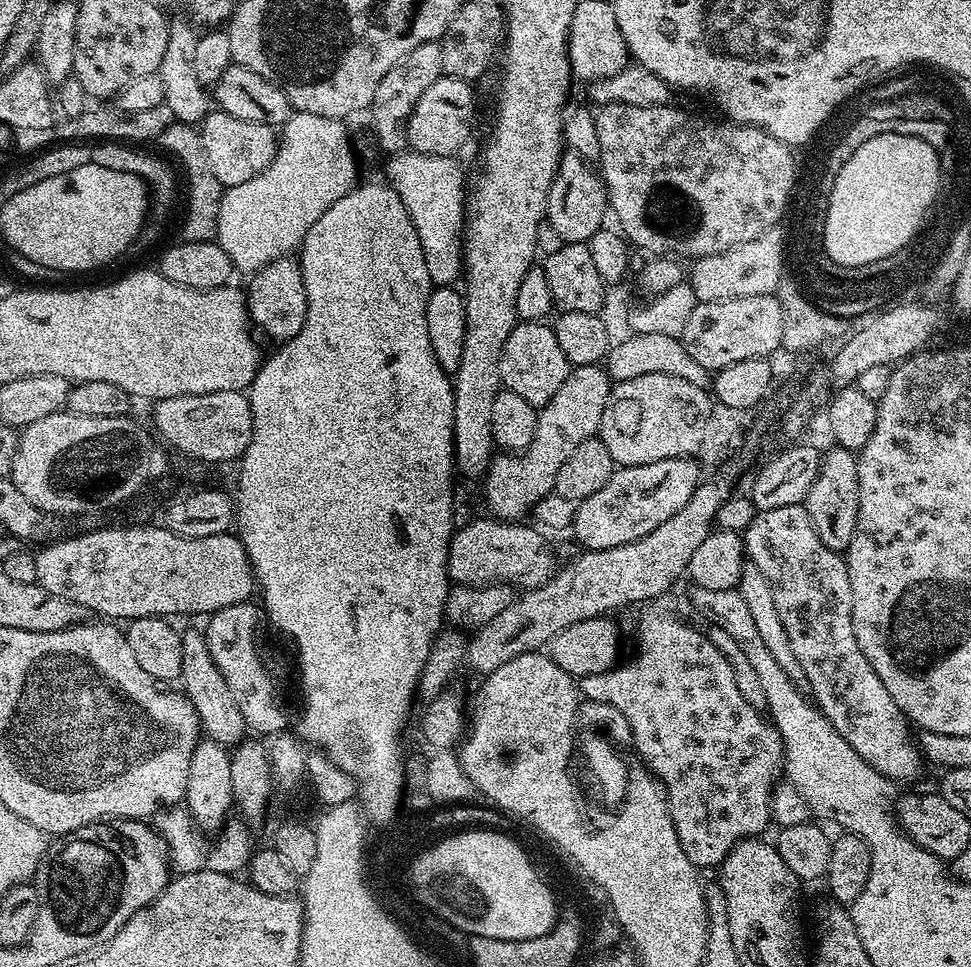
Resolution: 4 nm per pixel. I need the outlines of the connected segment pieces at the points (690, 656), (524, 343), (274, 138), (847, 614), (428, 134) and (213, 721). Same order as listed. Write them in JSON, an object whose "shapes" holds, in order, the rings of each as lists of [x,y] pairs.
{"shapes":[[[[666,595],[647,601],[639,609],[639,612],[641,611],[640,617],[636,620],[637,656],[630,657],[625,664],[623,662],[617,663],[615,666],[606,669],[605,672],[579,677],[578,692],[584,700],[610,702],[610,706],[614,706],[614,710],[619,710],[626,718],[626,722],[630,724],[630,734],[632,735],[631,747],[636,748],[635,755],[664,785],[664,793],[668,795],[668,813],[674,824],[674,830],[678,834],[682,854],[686,854],[686,858],[690,858],[690,862],[698,870],[715,869],[728,857],[735,844],[740,843],[741,840],[759,837],[767,830],[768,824],[770,825],[772,820],[772,790],[782,776],[784,743],[778,734],[778,730],[766,719],[765,713],[759,708],[750,706],[750,702],[746,702],[746,698],[742,698],[742,693],[734,682],[734,670],[730,666],[730,662],[726,662],[722,650],[718,650],[718,646],[714,646],[714,642],[710,642],[707,634],[703,631],[699,632],[696,628],[691,628],[676,613],[676,604],[672,599],[671,595]]],[[[520,322],[515,330],[506,338],[506,346],[502,346],[500,359],[500,382],[507,391],[518,394],[518,398],[526,398],[533,408],[543,408],[554,394],[566,382],[570,365],[566,354],[562,354],[562,346],[558,346],[555,327],[544,322]]],[[[212,110],[198,128],[202,150],[206,150],[206,160],[214,170],[214,176],[225,189],[242,186],[242,182],[250,182],[262,170],[274,162],[278,147],[278,132],[271,124],[262,122],[246,122],[242,118],[234,118],[219,110]]],[[[803,504],[757,511],[754,522],[750,522],[742,539],[747,559],[758,566],[766,582],[770,582],[774,603],[782,617],[782,626],[790,637],[790,646],[802,670],[806,670],[810,696],[816,707],[832,723],[834,730],[838,730],[838,734],[842,734],[842,738],[846,738],[846,742],[850,742],[850,746],[854,746],[854,750],[858,750],[858,754],[862,754],[862,758],[887,780],[903,785],[918,779],[920,771],[926,768],[926,761],[920,755],[919,743],[914,742],[910,721],[902,714],[902,710],[898,710],[898,706],[894,706],[894,698],[890,698],[886,686],[882,686],[882,678],[874,674],[870,662],[866,662],[866,654],[858,650],[858,638],[854,638],[847,559],[841,553],[830,550],[830,546],[818,538],[814,522],[810,522],[810,514]]],[[[440,76],[434,86],[418,100],[408,119],[408,143],[411,151],[435,156],[456,156],[459,148],[472,136],[476,124],[476,92],[462,78]]],[[[199,627],[183,629],[182,638],[182,670],[180,671],[179,687],[200,719],[203,735],[209,740],[225,746],[235,746],[245,739],[246,729],[238,705],[234,703],[231,691],[226,687],[218,666],[214,666],[214,658],[210,658],[210,650],[206,647],[206,638]]]]}

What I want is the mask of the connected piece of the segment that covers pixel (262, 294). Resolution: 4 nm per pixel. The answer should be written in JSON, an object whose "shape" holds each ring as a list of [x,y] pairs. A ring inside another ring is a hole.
{"shape":[[[291,255],[278,258],[258,271],[251,273],[252,280],[246,287],[249,321],[257,329],[260,328],[275,342],[283,342],[294,338],[298,330],[302,330],[302,322],[306,322],[306,286],[302,278],[302,266],[299,259]]]}

